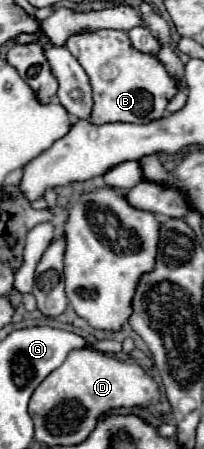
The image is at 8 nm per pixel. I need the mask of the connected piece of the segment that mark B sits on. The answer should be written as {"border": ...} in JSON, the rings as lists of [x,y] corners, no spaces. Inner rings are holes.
{"border":[[[102,28],[96,32],[76,32],[66,40],[66,48],[72,52],[72,56],[80,62],[80,66],[86,70],[90,84],[92,84],[92,96],[94,96],[94,108],[90,122],[92,124],[106,124],[106,122],[140,122],[146,124],[150,120],[162,118],[168,100],[178,92],[178,84],[174,78],[168,76],[166,68],[156,56],[142,54],[130,46],[128,34],[122,30],[110,30]]]}

